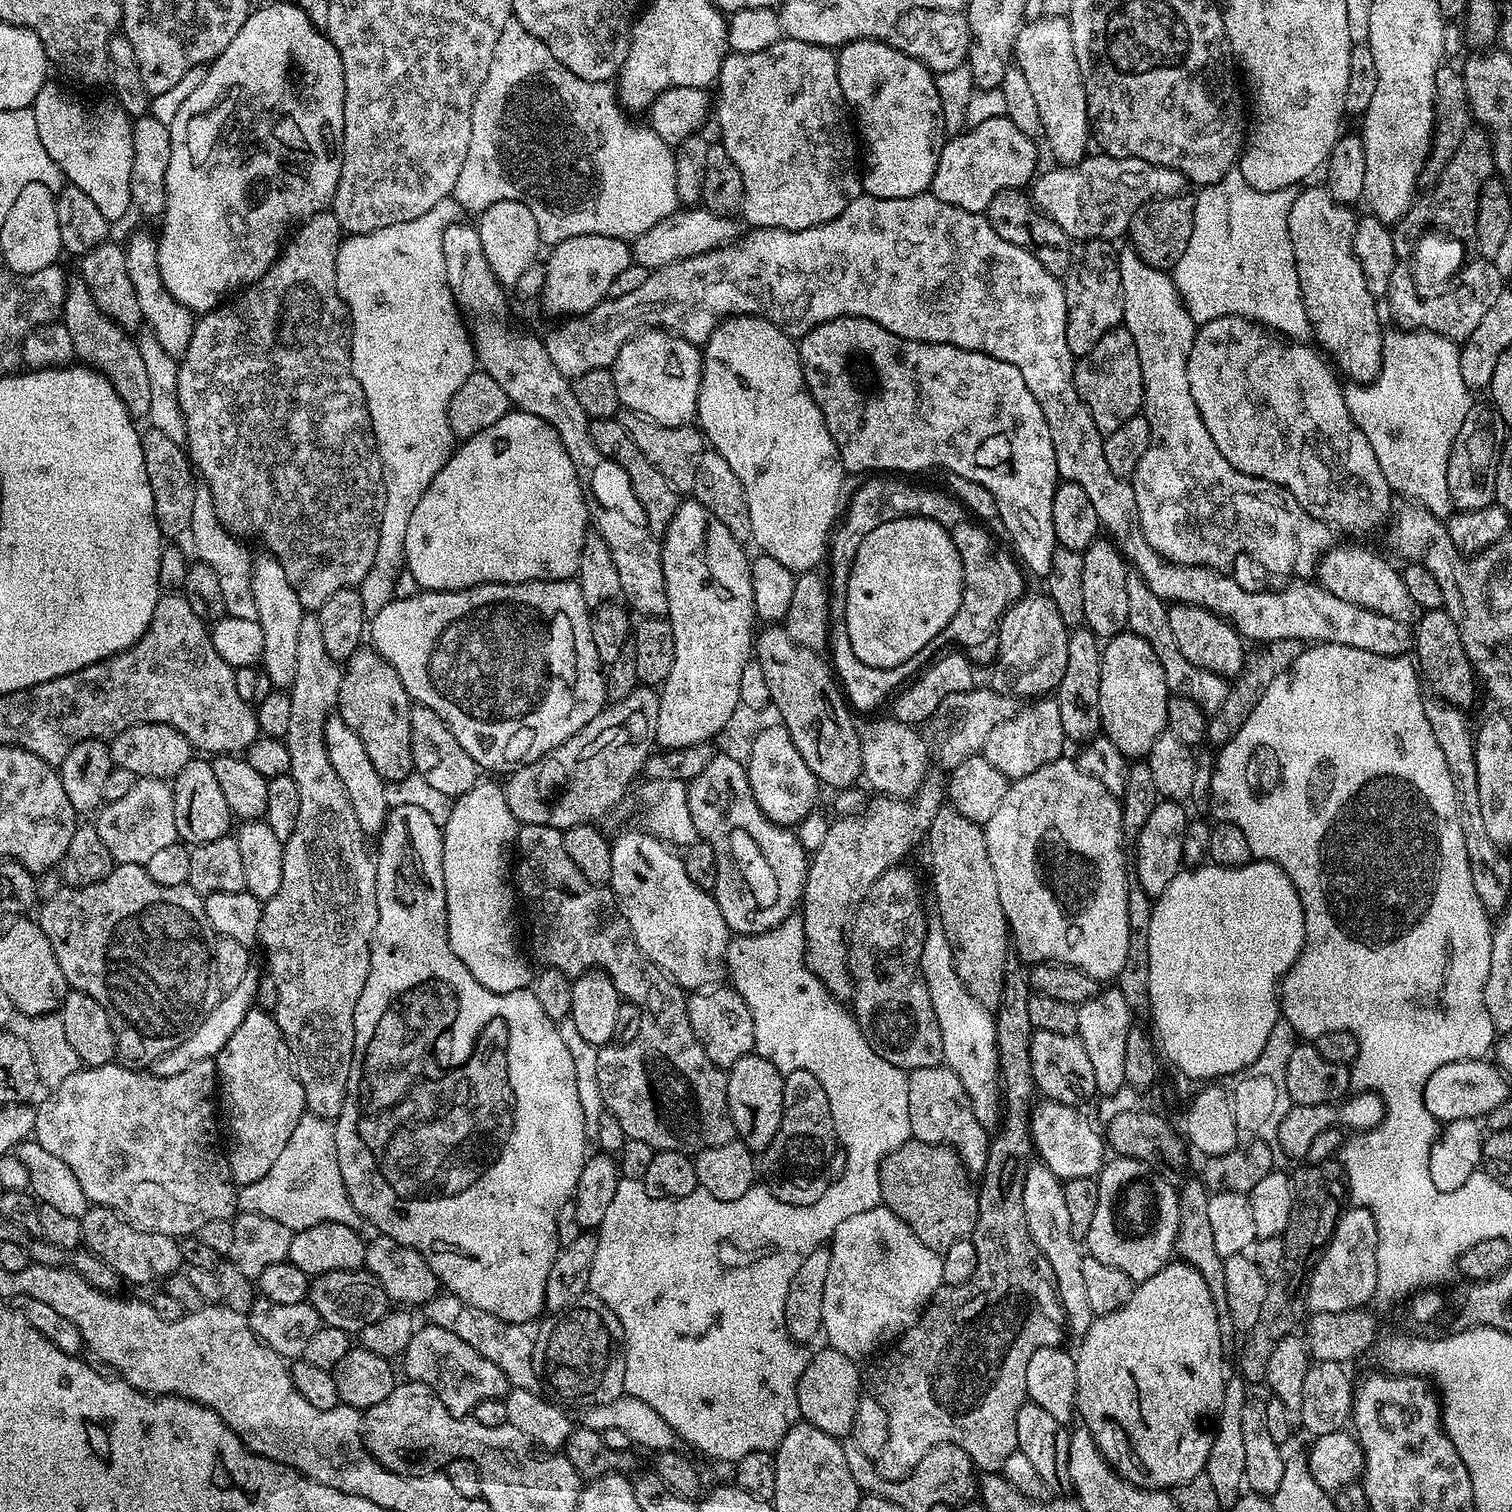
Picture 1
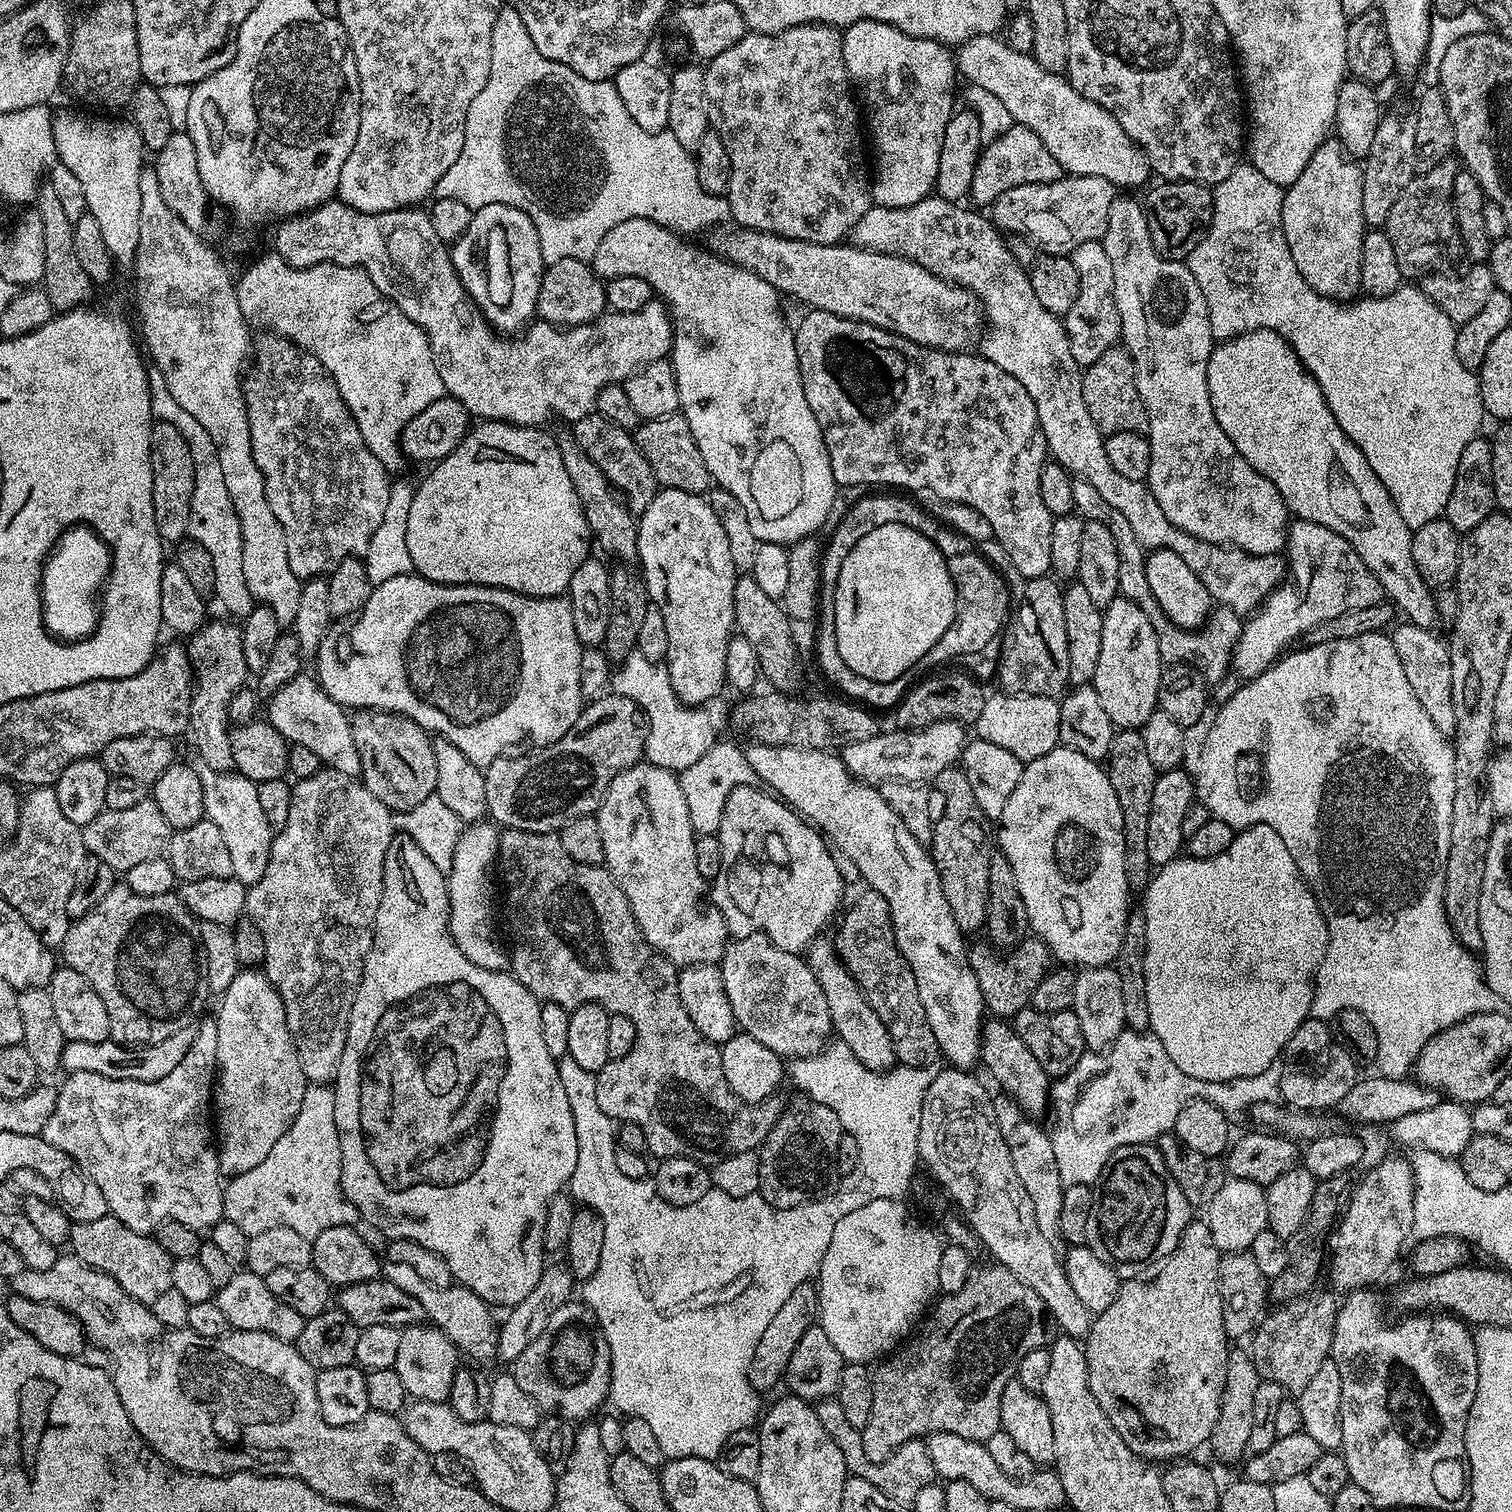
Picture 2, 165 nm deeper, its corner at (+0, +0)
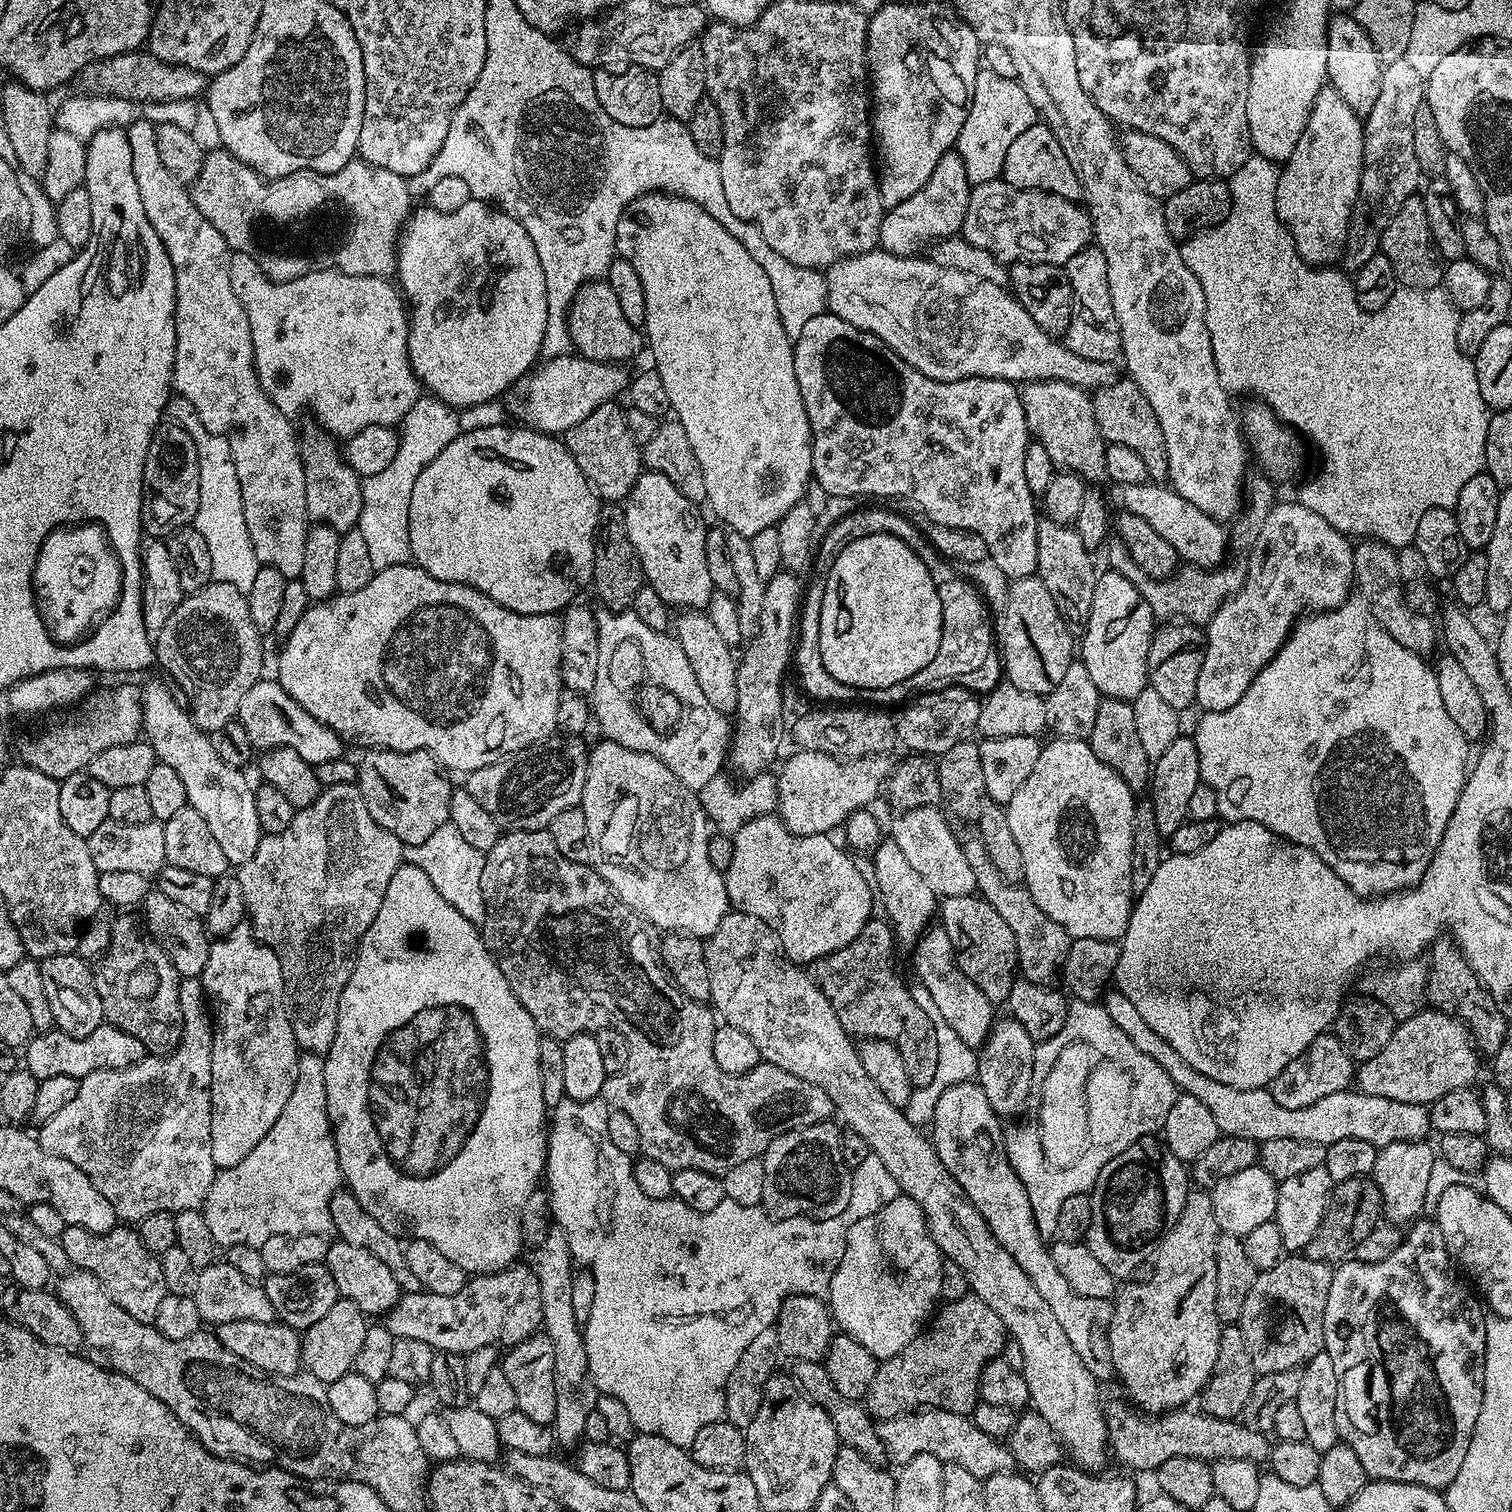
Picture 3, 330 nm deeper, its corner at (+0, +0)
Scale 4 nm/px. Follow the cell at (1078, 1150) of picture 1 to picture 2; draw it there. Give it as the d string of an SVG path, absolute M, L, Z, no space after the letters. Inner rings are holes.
M1004 1018L984 1020L984 1029L980 1031L980 1060L988 1067L988 1072L1001 1084L1003 1091L1022 1106L1027 1116L1040 1118L1050 1108L1050 1078L1042 1070L1038 1058L1030 1054L1026 1042L1018 1038L1015 1027Z

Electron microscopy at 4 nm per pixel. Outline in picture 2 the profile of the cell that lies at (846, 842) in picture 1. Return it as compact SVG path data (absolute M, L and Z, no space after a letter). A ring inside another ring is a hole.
M821 934L808 945L806 959L814 978L818 978L818 986L822 986L822 995L826 998L827 1008L830 1009L830 1022L835 1039L841 1044L850 1046L854 1058L858 1058L858 1062L862 1062L862 1066L870 1070L886 1072L889 1068L897 1067L894 1042L882 1018L878 1018L878 1014L865 998L864 991L858 986L858 982L854 982L854 978L840 961L835 943L826 937L827 935Z

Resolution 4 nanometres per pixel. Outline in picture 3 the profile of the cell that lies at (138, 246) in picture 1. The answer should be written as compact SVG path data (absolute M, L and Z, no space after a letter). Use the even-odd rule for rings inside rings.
M137 118L127 125L130 142L130 162L134 170L134 182L138 182L138 194L142 194L142 210L150 218L150 226L162 238L162 246L170 254L174 268L176 309L176 357L172 382L175 391L198 410L202 426L210 434L225 436L230 442L230 454L234 454L234 470L238 470L238 486L242 486L242 506L246 514L246 530L250 530L250 542L254 542L254 554L265 568L276 568L287 581L302 574L302 561L306 554L306 538L310 527L306 506L306 474L300 460L298 432L292 429L293 421L262 390L254 366L254 350L250 338L250 322L246 322L246 310L238 302L238 294L230 286L230 258L232 252L226 238L202 218L198 206L194 206L189 189L162 166L158 155L156 124L151 120Z

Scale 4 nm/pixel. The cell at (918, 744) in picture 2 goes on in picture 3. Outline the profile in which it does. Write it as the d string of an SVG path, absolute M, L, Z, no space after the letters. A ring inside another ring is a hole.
M803 750L793 751L793 756L785 762L784 765L781 763L779 765L780 772L776 776L777 784L777 809L778 817L781 822L785 824L796 835L822 835L824 833L832 834L835 833L834 830L836 827L847 825L848 821L851 820L852 815L861 810L867 809L869 806L872 806L872 803L876 799L881 799L882 793L885 791L886 785L888 783L888 777L892 775L892 769L894 767L893 761L888 761L889 757L887 755L882 756L857 756L855 758L844 758L841 759L839 756L831 756L825 752L806 752Z

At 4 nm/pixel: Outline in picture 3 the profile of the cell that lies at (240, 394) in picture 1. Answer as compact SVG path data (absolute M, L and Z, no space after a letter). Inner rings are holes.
M315 426L303 433L300 445L300 460L304 463L306 474L306 506L308 516L313 521L328 524L341 534L357 527L363 506L361 477L344 463L344 454L335 435L329 434L323 427Z

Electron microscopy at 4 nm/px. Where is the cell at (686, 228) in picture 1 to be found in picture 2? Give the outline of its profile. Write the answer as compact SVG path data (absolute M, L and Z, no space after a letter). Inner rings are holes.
M728 227L713 231L707 247L723 260L729 260L732 264L758 274L758 278L770 282L770 286L774 286L776 291L785 297L793 296L794 299L808 304L804 306L809 309L838 314L851 320L861 320L915 344L937 348L943 352L967 352L975 349L980 343L986 327L986 317L975 294L967 292L959 284L952 284L949 280L930 274L930 270L918 266L918 262L907 260L905 256L871 252L868 248L857 248L848 242L815 244L794 238L782 238L778 234L759 232L753 228Z

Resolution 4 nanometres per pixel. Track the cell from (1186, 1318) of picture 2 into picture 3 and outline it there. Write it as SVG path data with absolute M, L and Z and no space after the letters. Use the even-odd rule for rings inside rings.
M1208 1190L1189 1191L1182 1214L1168 1225L1154 1252L1156 1273L1141 1284L1128 1284L1119 1289L1112 1305L1108 1331L1110 1358L1115 1379L1124 1387L1123 1395L1141 1413L1163 1414L1183 1409L1197 1399L1208 1385L1214 1362L1218 1362L1221 1322L1216 1313L1218 1262L1212 1194Z

